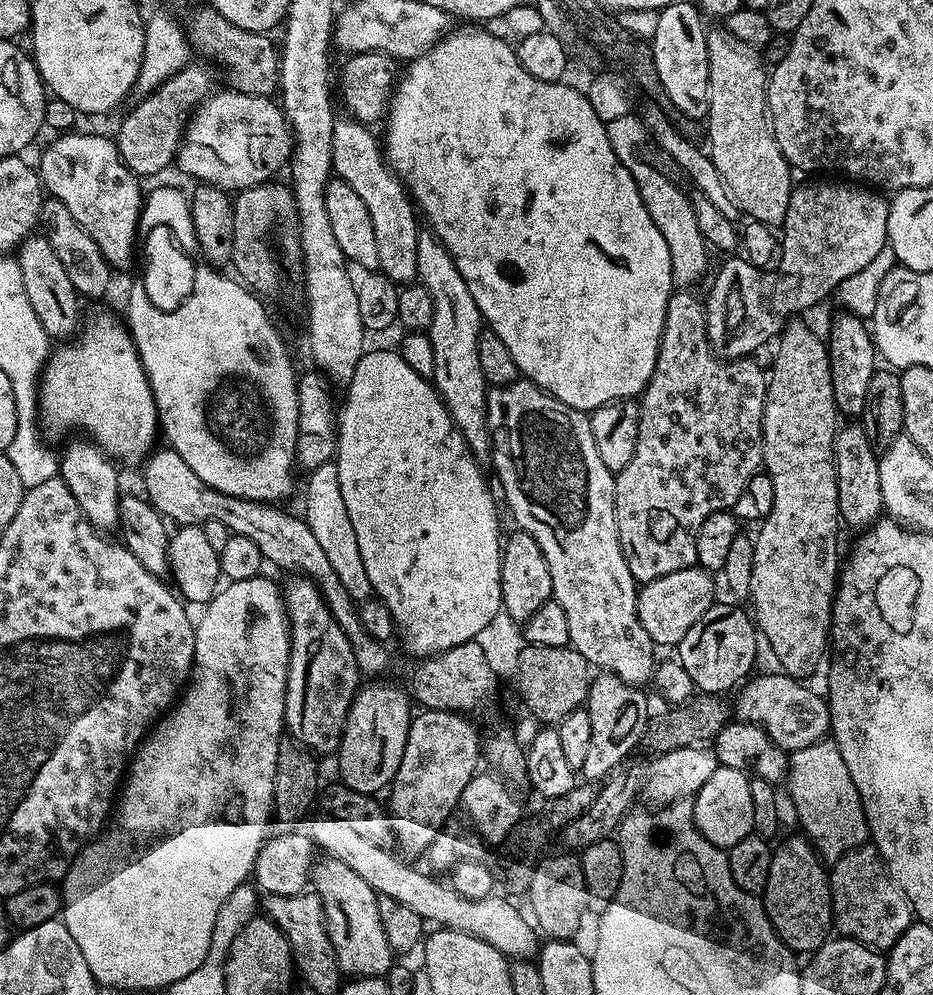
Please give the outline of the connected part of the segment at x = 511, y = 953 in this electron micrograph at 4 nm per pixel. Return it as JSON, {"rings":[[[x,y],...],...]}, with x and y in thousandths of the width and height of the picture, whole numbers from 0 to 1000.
{"rings":[[[350,818],[335,819],[329,825],[328,835],[334,847],[344,857],[355,863],[371,866],[375,874],[380,874],[392,887],[403,895],[404,901],[422,903],[422,907],[431,907],[431,911],[444,915],[460,930],[480,933],[484,937],[504,939],[508,943],[517,943],[517,947],[525,947],[529,955],[549,965],[565,965],[577,957],[576,934],[565,920],[562,921],[543,905],[543,899],[528,898],[516,905],[497,903],[484,892],[483,887],[476,888],[466,879],[458,880],[446,872],[441,872],[436,863],[430,862],[423,855],[400,850],[393,842],[388,842],[364,822]]]}

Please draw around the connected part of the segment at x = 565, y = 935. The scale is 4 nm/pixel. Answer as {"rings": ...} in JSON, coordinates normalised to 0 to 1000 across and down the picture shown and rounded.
{"rings":[[[616,859],[592,860],[580,863],[574,870],[572,886],[568,886],[564,904],[570,908],[569,924],[587,945],[612,946],[622,937],[626,929],[626,920],[632,914],[632,902],[624,870]]]}

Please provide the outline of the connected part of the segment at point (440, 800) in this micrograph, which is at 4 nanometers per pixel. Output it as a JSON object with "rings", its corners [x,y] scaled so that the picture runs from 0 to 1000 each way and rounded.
{"rings":[[[451,715],[443,719],[442,730],[437,735],[437,745],[429,772],[418,789],[420,796],[420,834],[424,837],[424,848],[434,861],[453,861],[465,846],[468,836],[477,831],[480,819],[491,812],[495,798],[499,794],[499,786],[509,780],[517,768],[517,740],[510,737],[501,719],[492,716]]]}

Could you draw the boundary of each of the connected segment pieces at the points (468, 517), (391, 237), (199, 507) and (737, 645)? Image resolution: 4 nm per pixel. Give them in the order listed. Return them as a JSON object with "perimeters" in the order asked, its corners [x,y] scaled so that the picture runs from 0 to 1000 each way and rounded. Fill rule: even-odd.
{"perimeters":[[[[394,352],[394,353],[391,353],[391,355],[390,355],[390,358],[389,358],[389,359],[388,359],[388,360],[387,360],[387,361],[386,361],[386,363],[385,363],[385,364],[384,364],[384,368],[383,368],[383,369],[382,369],[382,371],[380,371],[380,372],[379,372],[379,380],[378,380],[378,381],[377,381],[377,383],[375,383],[375,384],[374,384],[374,386],[373,386],[373,389],[372,389],[372,391],[371,391],[371,397],[373,397],[373,399],[371,399],[371,400],[370,400],[370,402],[369,402],[369,406],[368,406],[368,402],[367,402],[367,409],[365,409],[365,410],[364,410],[364,411],[363,411],[363,414],[362,414],[362,437],[361,437],[361,439],[360,439],[360,457],[359,457],[359,459],[358,459],[358,473],[359,473],[359,475],[360,475],[360,486],[361,486],[361,488],[363,488],[363,489],[364,489],[364,491],[365,491],[365,492],[367,492],[367,505],[371,505],[371,517],[375,517],[375,529],[379,529],[379,537],[380,537],[380,539],[382,539],[382,540],[384,540],[384,554],[386,554],[386,556],[388,556],[388,569],[392,569],[392,577],[397,577],[397,585],[398,585],[398,586],[399,586],[399,593],[400,593],[400,596],[402,596],[402,598],[403,598],[403,599],[404,599],[404,600],[405,600],[405,601],[406,601],[406,602],[407,602],[407,604],[408,604],[408,605],[411,605],[411,606],[412,606],[412,608],[413,608],[413,609],[415,609],[415,610],[416,610],[416,612],[417,612],[417,613],[418,613],[418,617],[419,617],[419,618],[420,618],[420,620],[421,620],[421,621],[422,621],[422,625],[423,625],[423,626],[424,626],[424,634],[426,634],[426,636],[427,636],[427,643],[430,643],[430,645],[431,645],[431,646],[433,646],[433,651],[434,651],[434,653],[435,653],[435,654],[437,654],[437,655],[443,655],[443,657],[444,657],[444,658],[446,658],[446,661],[458,661],[458,660],[463,660],[463,659],[467,659],[467,658],[469,658],[469,657],[471,657],[471,656],[472,656],[472,655],[476,655],[476,654],[480,654],[480,653],[482,653],[482,652],[483,652],[483,651],[484,651],[484,650],[489,650],[489,649],[494,649],[494,647],[495,647],[495,646],[504,646],[504,645],[506,645],[506,644],[509,644],[509,643],[510,643],[510,642],[511,642],[511,639],[512,639],[512,637],[513,637],[513,635],[514,635],[514,634],[516,634],[516,633],[518,633],[518,632],[520,632],[520,630],[521,630],[521,629],[522,629],[522,628],[524,628],[524,626],[525,626],[525,623],[526,623],[526,622],[527,622],[527,621],[529,621],[529,619],[531,619],[531,618],[532,618],[532,617],[534,617],[534,616],[535,616],[535,615],[536,615],[536,614],[538,614],[538,608],[537,608],[537,606],[536,606],[536,602],[537,602],[537,601],[538,601],[538,593],[537,593],[537,592],[536,592],[536,557],[537,557],[537,554],[538,554],[538,538],[537,538],[537,539],[536,539],[536,519],[535,519],[535,517],[534,517],[534,516],[532,516],[532,503],[531,503],[531,501],[529,501],[529,499],[527,499],[527,494],[526,494],[526,492],[525,492],[525,491],[523,491],[523,486],[522,486],[522,484],[521,484],[521,483],[519,483],[519,474],[518,474],[518,472],[517,472],[517,471],[514,471],[514,470],[518,470],[518,469],[517,469],[517,466],[516,466],[516,463],[513,463],[513,462],[511,462],[511,460],[510,460],[510,458],[509,458],[509,457],[508,457],[508,455],[507,455],[507,454],[505,454],[505,453],[504,453],[504,452],[503,452],[503,451],[502,451],[502,445],[501,445],[501,444],[499,444],[499,443],[497,443],[497,437],[495,437],[495,435],[494,435],[494,434],[492,434],[492,433],[491,433],[491,431],[490,431],[490,430],[489,430],[489,425],[488,425],[488,424],[487,424],[487,423],[486,423],[486,422],[484,422],[484,417],[483,417],[483,416],[481,416],[481,414],[480,414],[480,410],[479,410],[479,408],[477,408],[477,406],[476,406],[476,403],[475,403],[475,402],[473,402],[473,400],[472,400],[472,396],[471,396],[471,394],[468,394],[468,393],[467,393],[467,391],[466,391],[466,389],[464,389],[464,387],[463,387],[463,386],[462,386],[462,385],[460,385],[460,383],[459,383],[459,382],[458,382],[458,381],[456,381],[456,379],[452,379],[452,378],[449,378],[449,377],[448,377],[448,376],[444,376],[444,372],[439,372],[439,368],[435,368],[435,364],[434,364],[434,363],[433,363],[433,362],[432,362],[432,360],[430,360],[430,359],[429,359],[429,356],[428,356],[428,353],[424,353],[424,352],[420,352],[420,354],[399,354],[399,352]]],[[[367,117],[360,121],[357,174],[383,192],[384,199],[387,199],[397,214],[397,224],[401,226],[401,240],[405,247],[406,272],[426,287],[445,285],[448,281],[448,239],[452,225],[432,182],[416,166],[408,142],[398,133],[400,132],[393,126],[386,125],[376,118]]],[[[181,450],[164,453],[153,465],[151,478],[154,484],[155,499],[173,520],[182,525],[184,523],[188,528],[194,530],[217,529],[223,523],[237,525],[244,531],[248,538],[268,541],[277,549],[278,555],[282,557],[286,566],[293,566],[304,573],[315,571],[322,574],[318,576],[338,584],[355,617],[358,618],[362,629],[367,630],[376,652],[379,653],[380,667],[387,678],[392,681],[405,681],[408,680],[405,678],[415,673],[418,667],[416,649],[392,636],[391,631],[386,627],[383,606],[368,592],[362,577],[359,577],[357,569],[350,564],[349,557],[346,556],[345,549],[341,546],[341,541],[337,539],[325,520],[319,521],[309,517],[298,512],[300,510],[289,508],[284,504],[240,497],[221,488],[208,472],[200,468],[195,458]]],[[[764,606],[764,609],[735,635],[734,641],[725,649],[726,664],[737,675],[740,681],[747,694],[756,698],[771,698],[779,696],[778,693],[788,692],[797,682],[801,682],[808,669],[810,663],[810,655],[812,653],[812,633],[805,621],[805,618],[785,608]]]]}

